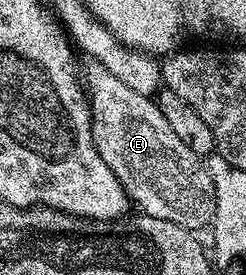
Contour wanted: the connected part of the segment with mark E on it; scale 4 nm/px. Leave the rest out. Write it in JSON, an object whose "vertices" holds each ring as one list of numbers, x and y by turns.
{"vertices":[[91,58,85,59,82,64,82,83,88,98,88,106,92,109,92,140,96,144,98,154,110,170,118,178,118,182,128,192,133,205,136,204,145,216,162,218,166,222,174,222,183,228,193,230,207,229,215,214,215,186,207,163,174,134,174,130,162,118,162,110,156,105,155,99,150,96,137,94,124,85,106,66,102,66]]}

